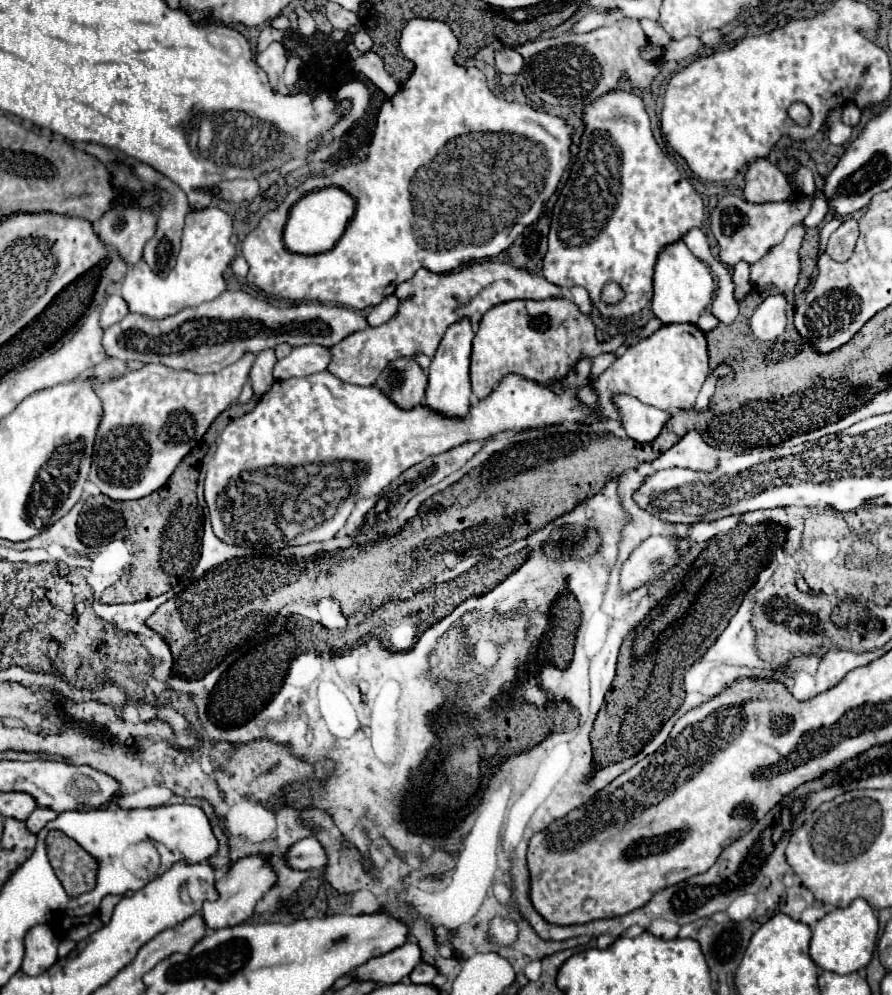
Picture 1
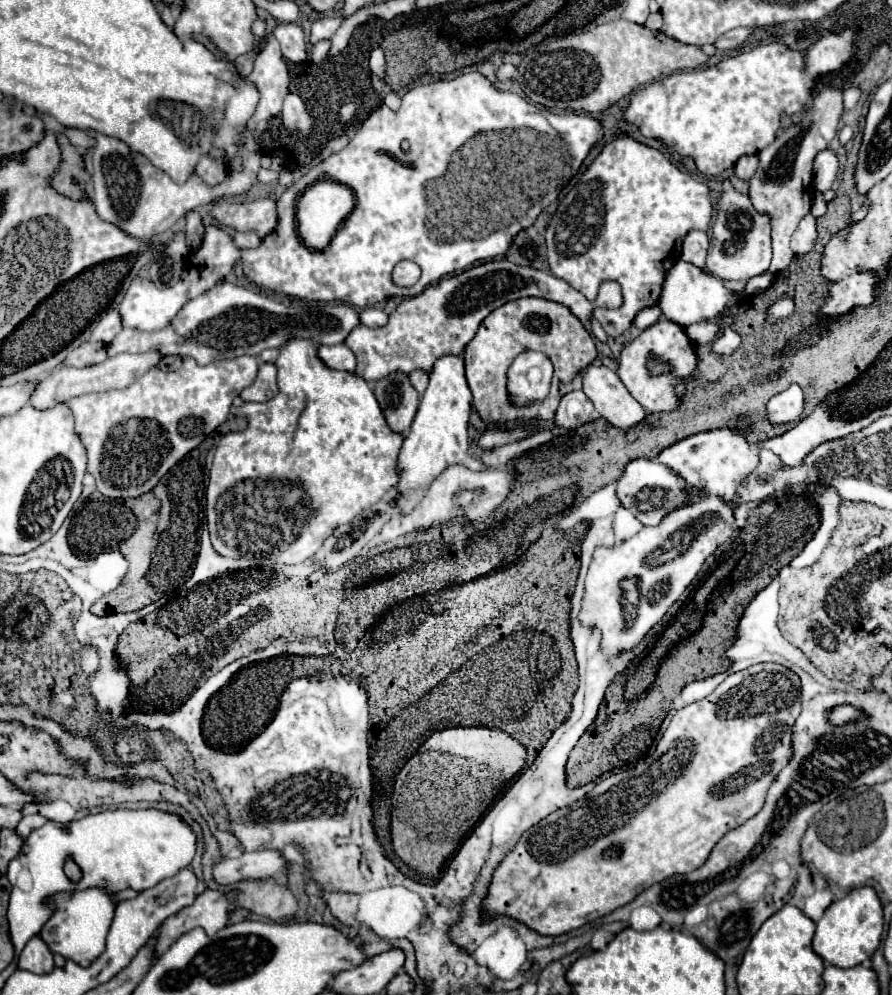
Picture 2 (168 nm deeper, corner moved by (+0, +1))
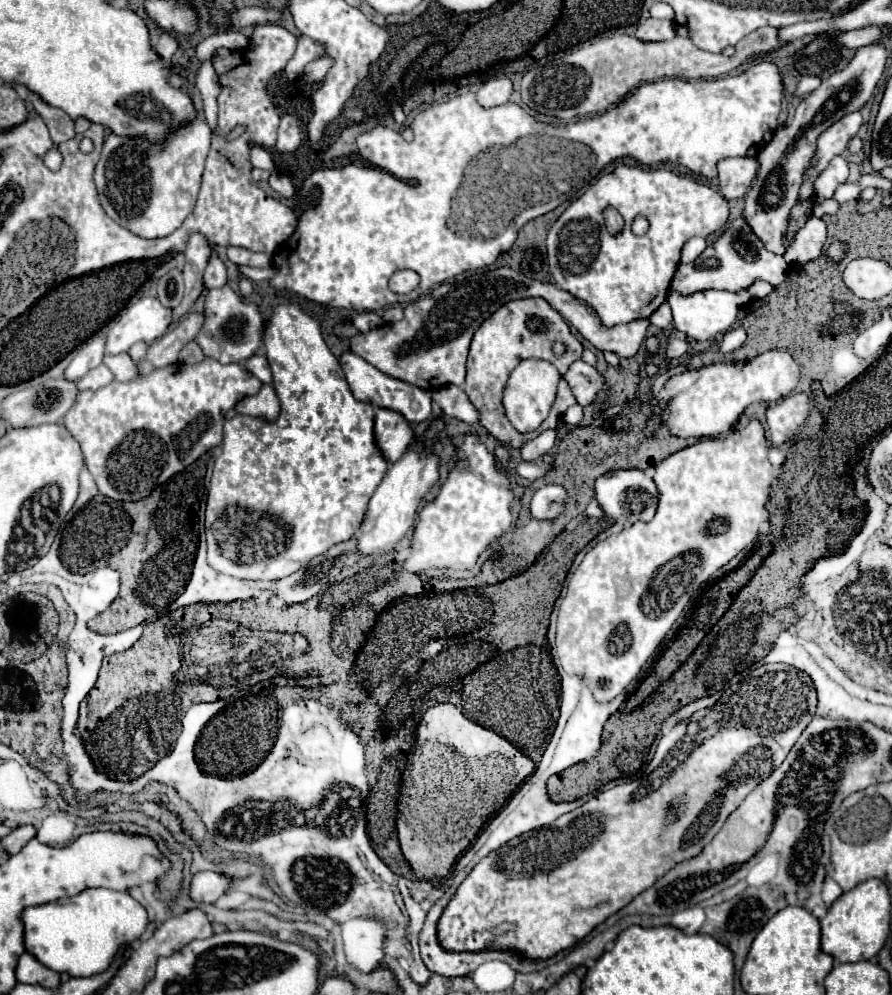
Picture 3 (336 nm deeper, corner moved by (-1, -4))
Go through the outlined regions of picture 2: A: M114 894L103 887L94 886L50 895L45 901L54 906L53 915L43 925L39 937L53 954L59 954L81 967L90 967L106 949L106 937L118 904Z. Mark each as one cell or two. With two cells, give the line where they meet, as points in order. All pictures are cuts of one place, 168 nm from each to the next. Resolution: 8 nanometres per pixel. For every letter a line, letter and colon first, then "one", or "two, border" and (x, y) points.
A: one

